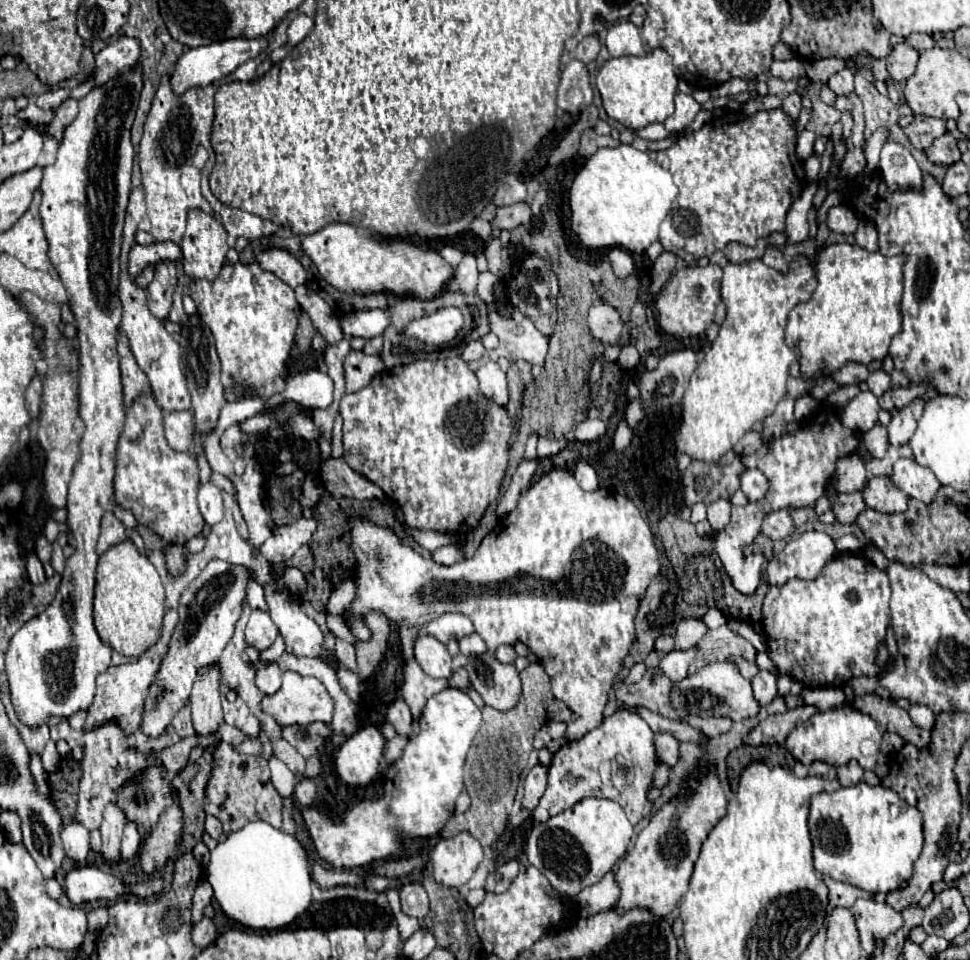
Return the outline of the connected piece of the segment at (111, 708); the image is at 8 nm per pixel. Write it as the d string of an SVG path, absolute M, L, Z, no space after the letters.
M148 649L148 653L144 653L138 661L134 663L124 663L118 667L108 667L98 679L96 679L96 697L92 707L88 709L88 719L84 725L84 731L88 729L96 729L100 725L106 725L108 721L116 721L116 725L122 727L122 731L126 735L136 733L136 729L140 727L140 719L142 719L142 707L144 707L144 699L148 695L148 687L158 671L162 653L154 655L152 649Z

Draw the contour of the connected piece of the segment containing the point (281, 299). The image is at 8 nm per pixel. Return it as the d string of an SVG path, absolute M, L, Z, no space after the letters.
M254 261L250 265L224 265L216 281L192 281L190 297L194 299L202 321L210 327L216 339L222 363L222 383L232 387L242 381L258 397L282 391L286 361L290 357L300 315L292 287L276 275L260 269Z

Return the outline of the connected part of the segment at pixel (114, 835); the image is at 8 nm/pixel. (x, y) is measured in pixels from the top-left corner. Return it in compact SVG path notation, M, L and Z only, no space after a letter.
M110 801L104 809L104 819L100 825L102 833L102 855L108 861L116 861L120 857L120 839L124 833L128 819L124 811L116 805L116 801Z

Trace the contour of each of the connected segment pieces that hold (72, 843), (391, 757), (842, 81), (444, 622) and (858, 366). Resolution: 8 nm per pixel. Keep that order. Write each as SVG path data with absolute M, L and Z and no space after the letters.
M72 821L62 829L62 843L66 849L66 855L76 861L78 865L84 865L88 851L90 851L90 833L84 825Z
M396 735L394 739L390 739L390 741L386 743L386 749L384 749L384 759L386 759L388 763L394 763L394 761L402 755L406 743L408 743L408 739L406 739L406 737L400 737L400 735Z
M842 69L828 79L828 87L836 95L850 95L854 91L854 75L850 73L850 69Z
M446 613L446 615L440 615L438 619L430 621L428 625L422 625L418 631L418 637L432 635L438 641L448 643L450 639L462 639L464 635L470 635L470 633L474 633L474 627L466 615Z
M846 363L840 371L836 371L832 377L836 383L840 385L858 385L862 381L866 381L870 375L868 367L862 363Z

